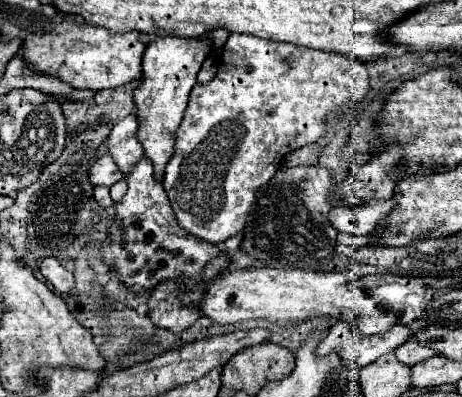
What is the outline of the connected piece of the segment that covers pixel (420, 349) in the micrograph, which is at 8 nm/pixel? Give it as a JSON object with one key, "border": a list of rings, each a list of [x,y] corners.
{"border":[[[408,340],[404,346],[400,346],[396,350],[396,358],[402,358],[402,364],[408,364],[408,366],[414,366],[416,362],[428,360],[432,356],[440,356],[438,350],[428,348],[424,344],[418,344],[416,340]]]}

